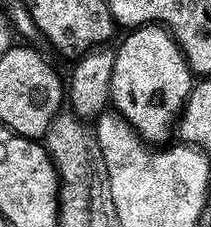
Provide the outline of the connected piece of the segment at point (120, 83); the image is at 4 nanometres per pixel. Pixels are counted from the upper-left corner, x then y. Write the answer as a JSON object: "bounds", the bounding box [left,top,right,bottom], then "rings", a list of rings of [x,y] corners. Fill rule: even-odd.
{"bounds":[109,27,194,145],"rings":[[[133,27],[115,48],[109,93],[111,106],[142,136],[145,143],[164,145],[173,138],[184,102],[192,91],[194,76],[176,38],[166,27]]]}

